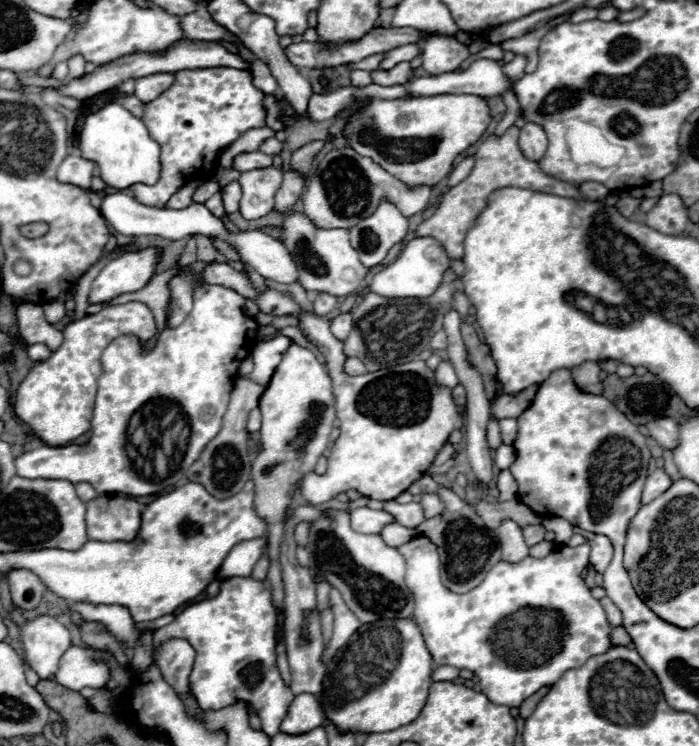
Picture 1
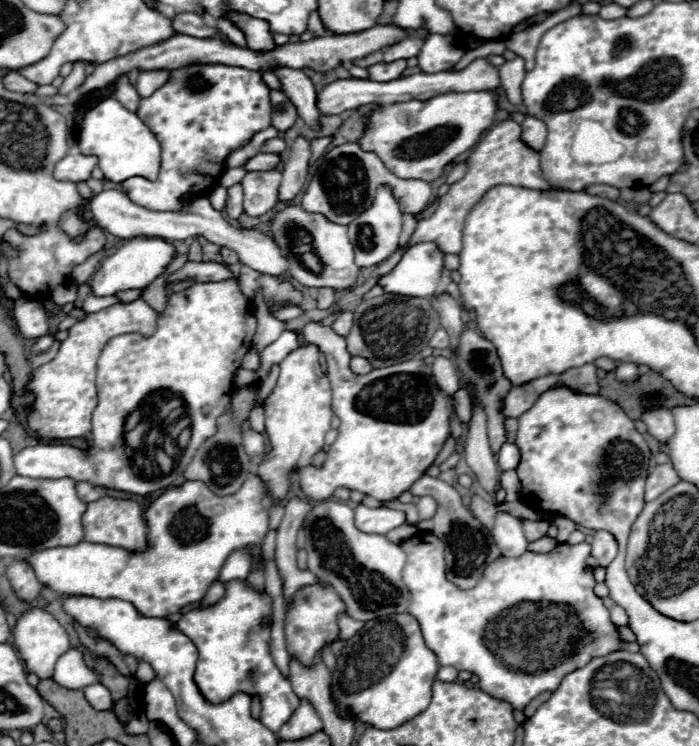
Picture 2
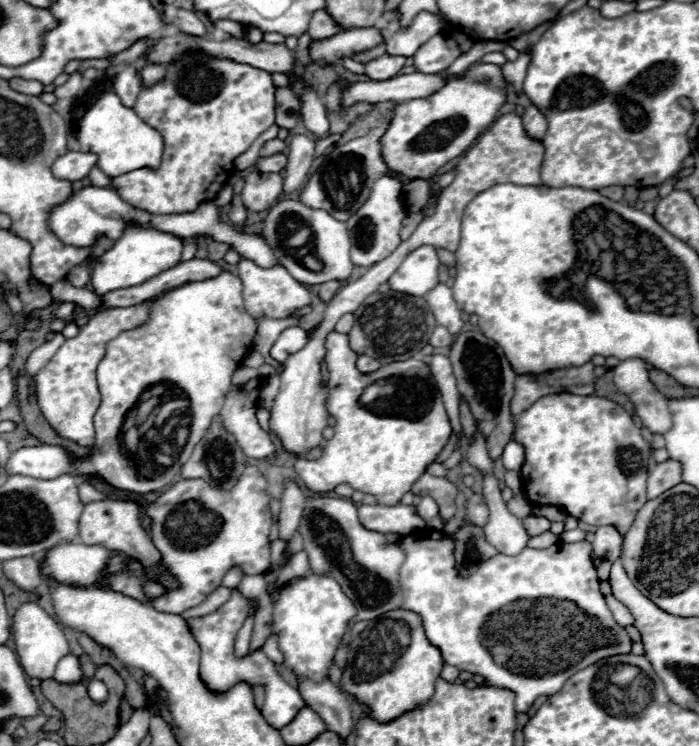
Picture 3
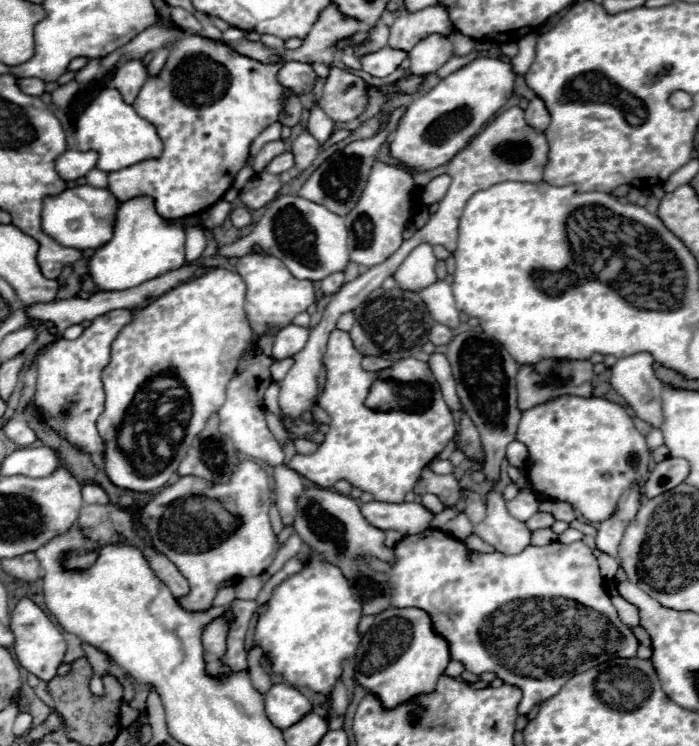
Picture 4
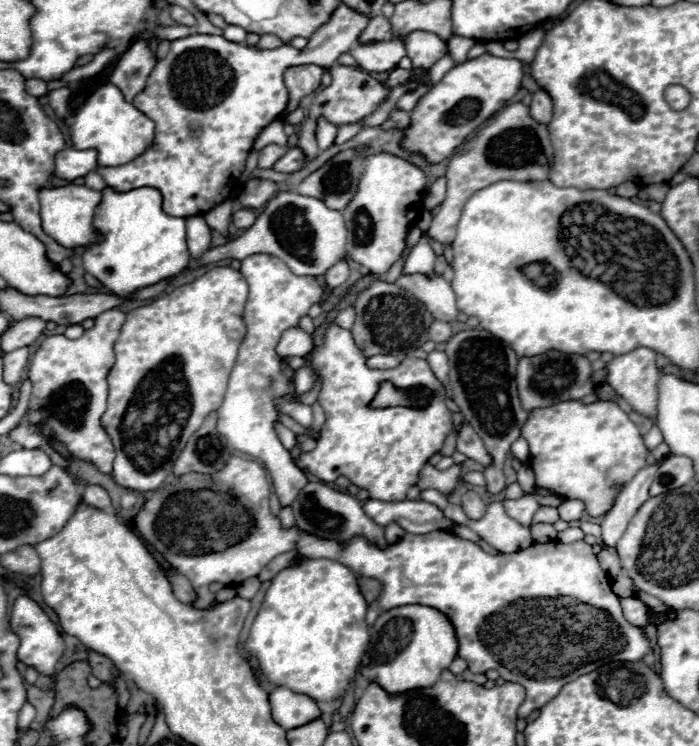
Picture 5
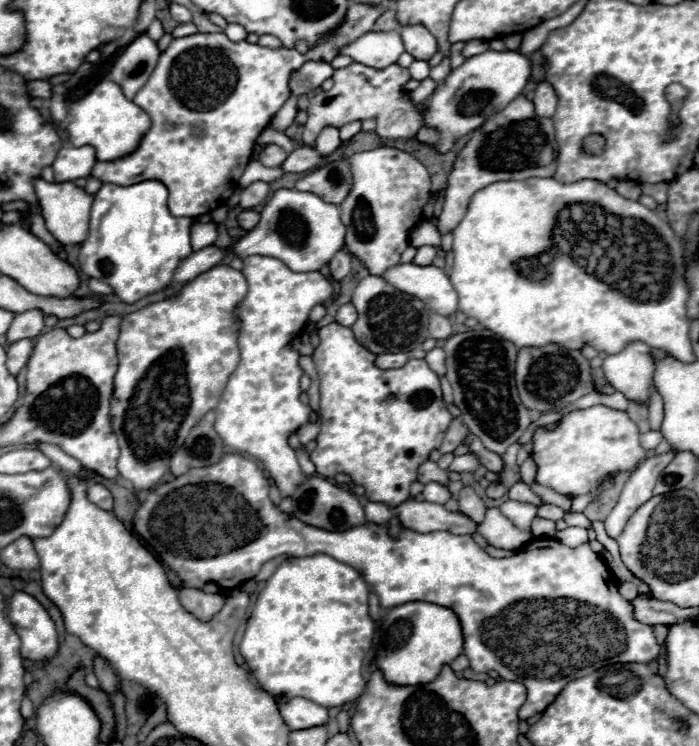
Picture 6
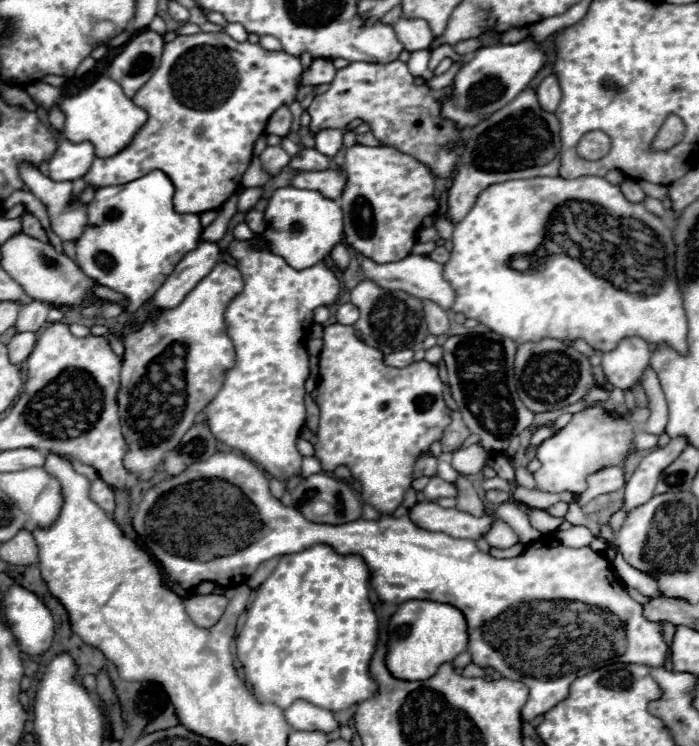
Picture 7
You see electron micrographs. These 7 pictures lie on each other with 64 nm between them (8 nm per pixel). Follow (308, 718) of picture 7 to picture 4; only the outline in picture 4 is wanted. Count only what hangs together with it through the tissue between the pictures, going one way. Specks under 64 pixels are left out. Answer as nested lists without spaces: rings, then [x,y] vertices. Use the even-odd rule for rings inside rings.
[[[274,684],[266,696],[266,714],[278,728],[290,728],[312,712],[312,702],[294,686]]]

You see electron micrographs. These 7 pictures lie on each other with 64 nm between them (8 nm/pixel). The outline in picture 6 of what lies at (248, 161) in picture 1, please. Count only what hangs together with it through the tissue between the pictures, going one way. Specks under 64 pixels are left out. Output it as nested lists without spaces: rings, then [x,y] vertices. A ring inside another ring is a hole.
[[[298,146],[282,164],[284,172],[308,172],[314,170],[322,164],[322,156],[320,152],[316,152],[316,148],[308,148],[308,146]]]

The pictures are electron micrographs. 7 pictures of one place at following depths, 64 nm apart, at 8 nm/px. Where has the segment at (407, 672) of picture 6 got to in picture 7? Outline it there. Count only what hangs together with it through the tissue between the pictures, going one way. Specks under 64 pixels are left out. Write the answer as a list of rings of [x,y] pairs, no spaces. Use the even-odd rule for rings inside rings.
[[[408,600],[398,606],[390,620],[388,670],[402,680],[426,680],[436,674],[438,666],[452,662],[468,646],[468,626],[464,614],[452,606],[432,600]]]

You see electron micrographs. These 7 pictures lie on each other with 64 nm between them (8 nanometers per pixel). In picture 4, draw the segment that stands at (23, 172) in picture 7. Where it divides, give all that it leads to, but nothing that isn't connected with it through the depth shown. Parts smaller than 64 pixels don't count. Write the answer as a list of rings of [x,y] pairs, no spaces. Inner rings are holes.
[[[74,186],[66,188],[56,196],[44,198],[42,208],[42,230],[52,236],[62,246],[78,248],[78,250],[96,250],[98,246],[106,244],[112,238],[112,222],[114,212],[118,208],[118,200],[112,196],[110,190],[94,188],[94,186]]]

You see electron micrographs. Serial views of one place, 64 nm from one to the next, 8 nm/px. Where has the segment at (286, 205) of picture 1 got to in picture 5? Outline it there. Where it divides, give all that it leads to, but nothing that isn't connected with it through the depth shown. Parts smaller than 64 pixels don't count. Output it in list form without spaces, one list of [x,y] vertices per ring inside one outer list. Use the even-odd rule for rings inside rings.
[[[334,64],[330,68],[330,74],[332,74],[332,84],[328,88],[322,88],[314,96],[312,106],[310,106],[310,114],[308,114],[306,122],[302,124],[300,138],[298,138],[298,148],[302,148],[304,154],[310,160],[316,158],[316,154],[318,154],[318,146],[316,146],[316,124],[318,124],[318,118],[326,118],[328,122],[334,122],[334,124],[360,122],[362,118],[366,118],[366,116],[370,116],[372,112],[378,110],[378,106],[390,96],[392,88],[396,88],[398,84],[402,84],[402,82],[406,82],[410,78],[410,70],[402,70],[398,66],[388,72],[388,78],[384,82],[372,78],[368,72],[364,72],[360,68],[354,68],[354,66]]]

